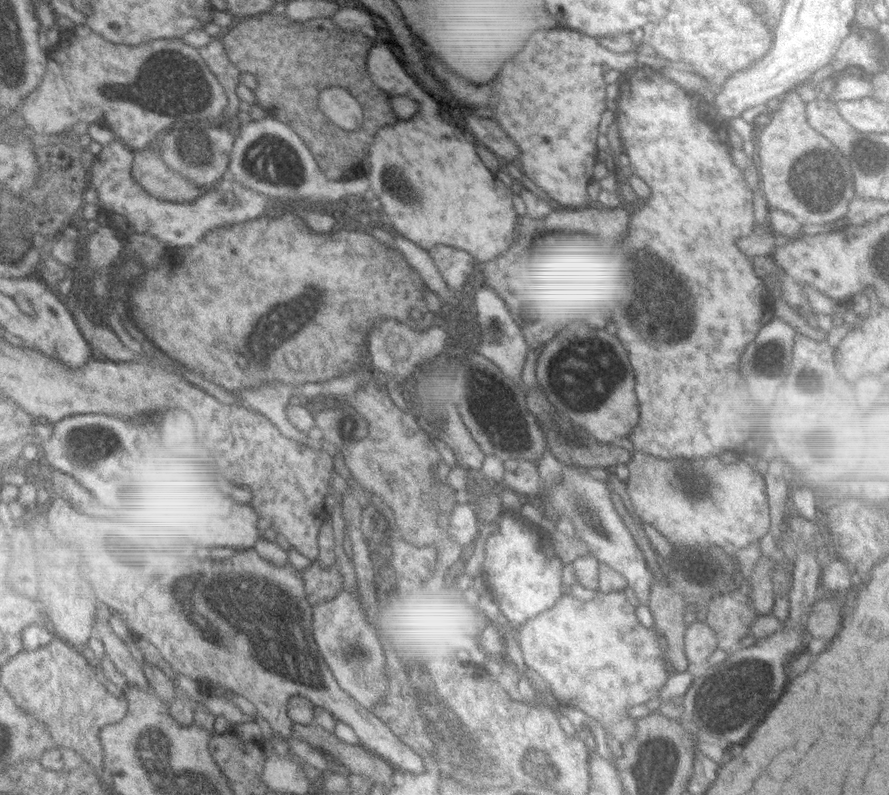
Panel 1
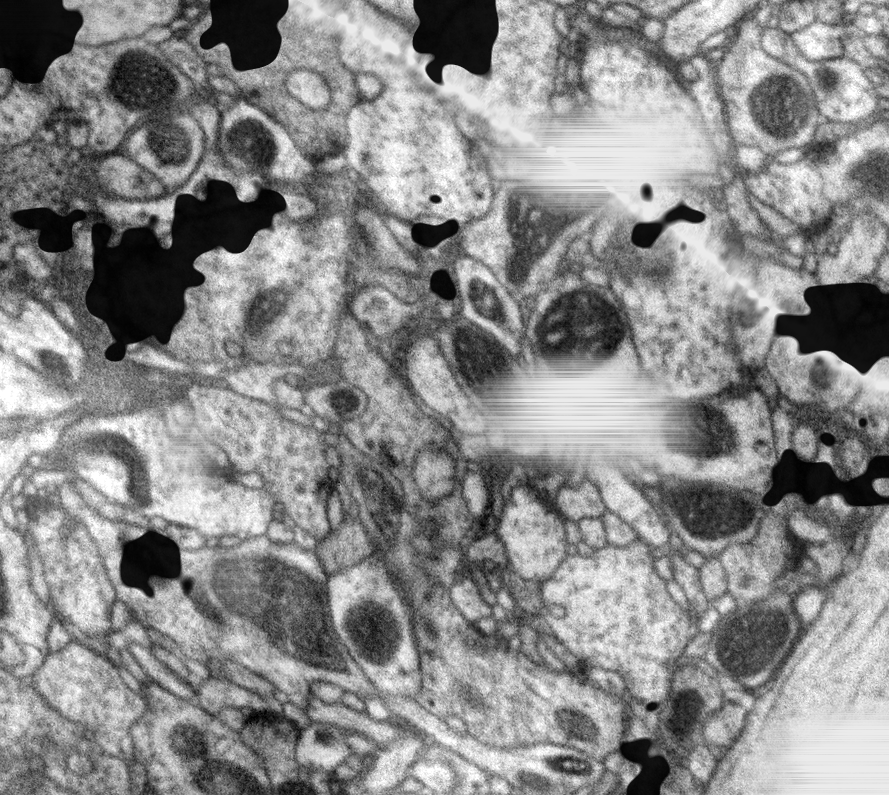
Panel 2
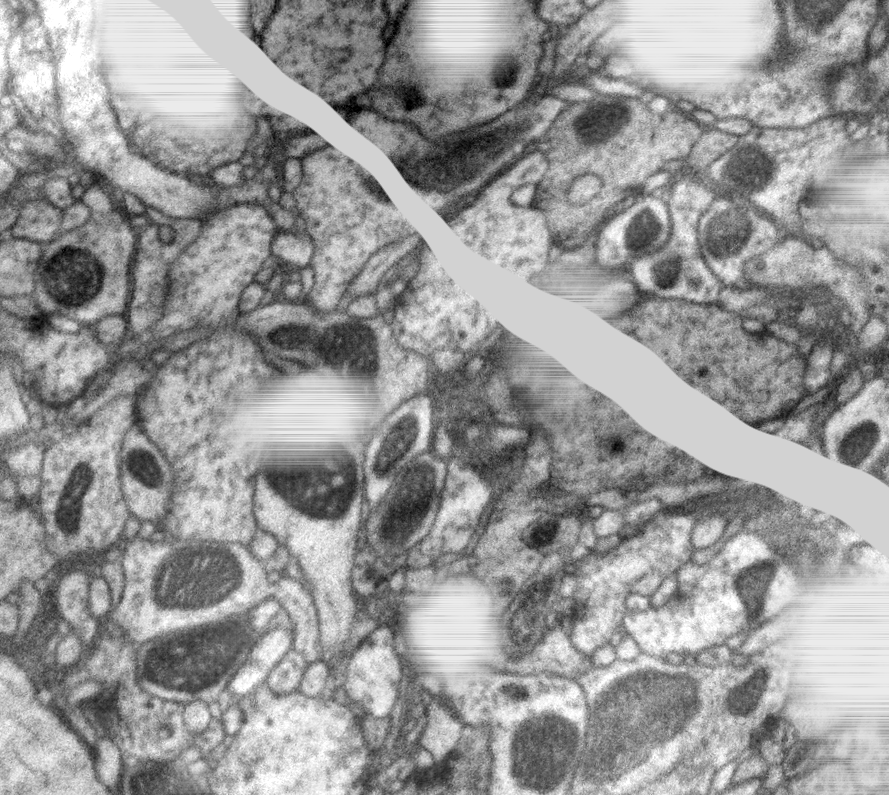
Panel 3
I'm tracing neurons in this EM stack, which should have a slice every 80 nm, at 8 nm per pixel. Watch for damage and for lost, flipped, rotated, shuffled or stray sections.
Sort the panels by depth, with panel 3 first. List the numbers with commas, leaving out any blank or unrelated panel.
3, 2, 1

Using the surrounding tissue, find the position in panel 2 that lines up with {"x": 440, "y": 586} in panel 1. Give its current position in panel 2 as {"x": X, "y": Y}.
{"x": 453, "y": 556}

